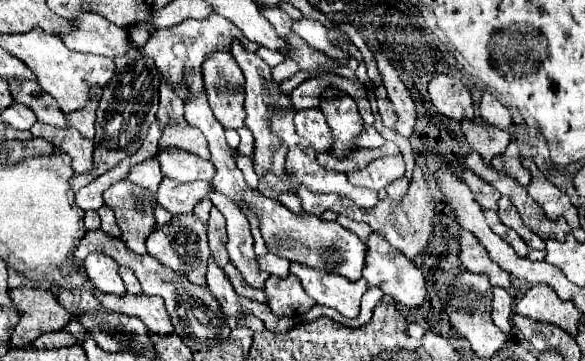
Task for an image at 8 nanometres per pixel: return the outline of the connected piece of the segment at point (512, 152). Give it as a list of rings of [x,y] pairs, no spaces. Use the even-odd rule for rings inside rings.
[[[511,142],[505,150],[505,154],[497,156],[491,164],[493,168],[497,168],[497,172],[503,172],[507,176],[513,176],[523,188],[529,186],[529,180],[531,180],[531,174],[521,166],[521,156],[519,156],[519,146],[517,142]]]

